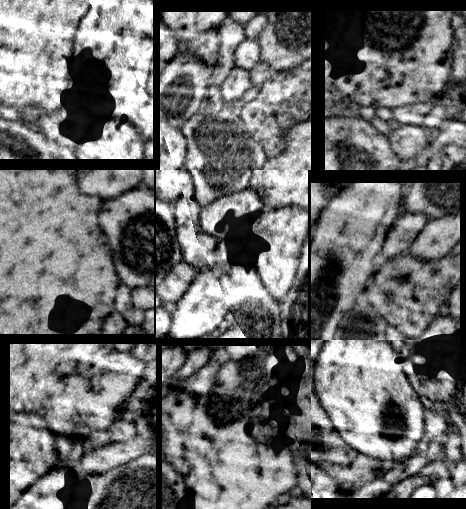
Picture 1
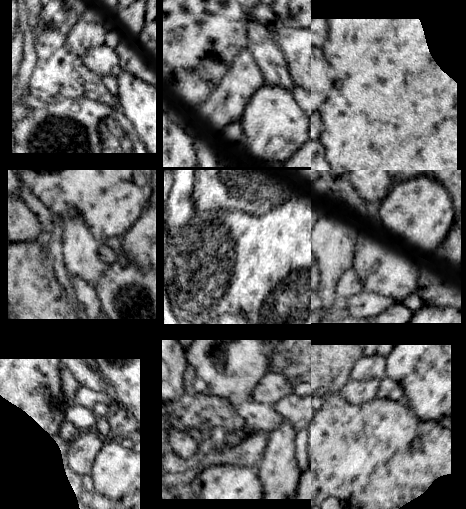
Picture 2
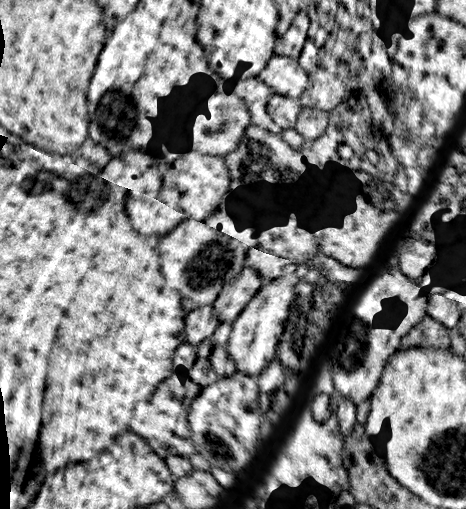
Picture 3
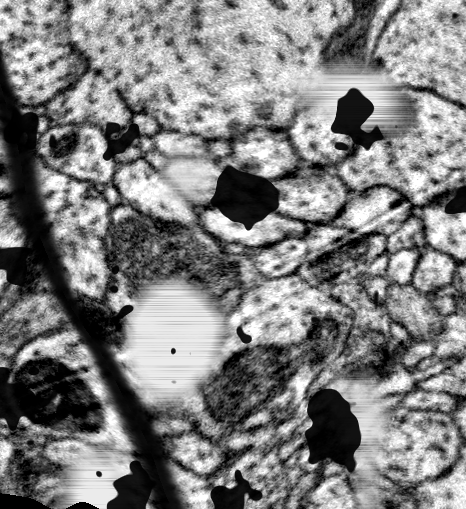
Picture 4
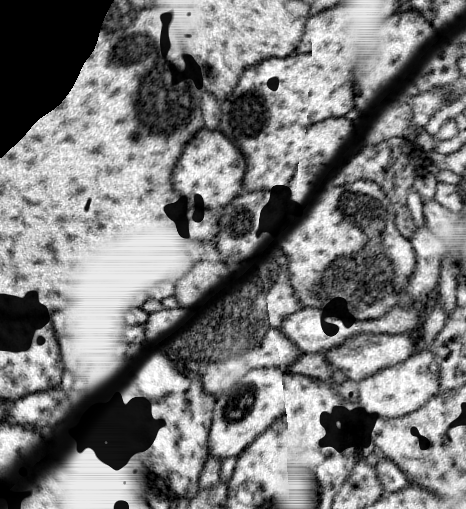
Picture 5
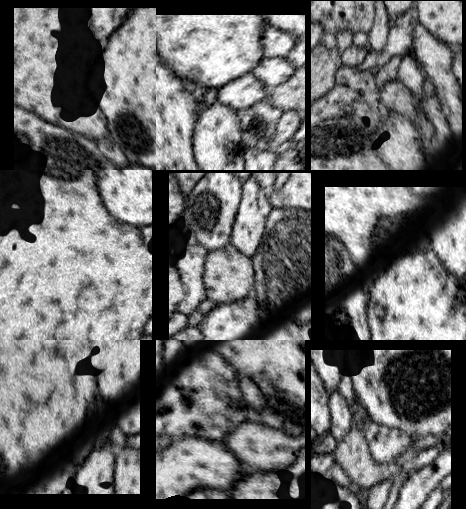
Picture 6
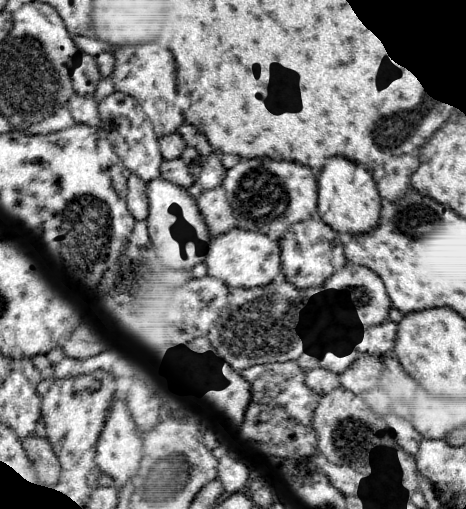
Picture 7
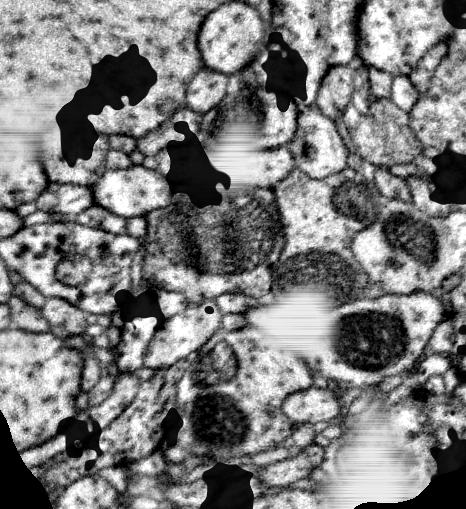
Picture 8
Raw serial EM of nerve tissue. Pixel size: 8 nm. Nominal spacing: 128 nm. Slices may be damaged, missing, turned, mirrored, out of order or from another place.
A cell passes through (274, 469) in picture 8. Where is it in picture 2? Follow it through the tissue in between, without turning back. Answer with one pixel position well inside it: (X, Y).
(19, 223)

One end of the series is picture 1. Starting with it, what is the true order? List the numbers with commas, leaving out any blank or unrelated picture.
1, 7, 3, 4, 5, 6, 2, 8

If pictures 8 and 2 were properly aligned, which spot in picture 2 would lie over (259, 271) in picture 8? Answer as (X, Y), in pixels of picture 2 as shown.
(220, 184)

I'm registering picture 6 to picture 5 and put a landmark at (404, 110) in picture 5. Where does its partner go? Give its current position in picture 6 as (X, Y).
(334, 38)

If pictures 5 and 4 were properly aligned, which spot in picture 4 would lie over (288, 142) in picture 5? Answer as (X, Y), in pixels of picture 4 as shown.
(382, 162)

